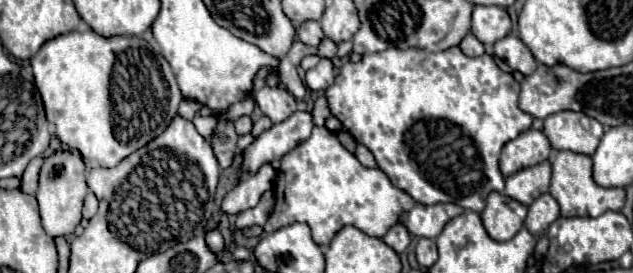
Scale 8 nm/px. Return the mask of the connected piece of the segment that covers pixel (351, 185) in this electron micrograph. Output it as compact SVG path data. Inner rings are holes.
M319 126L313 128L303 144L281 158L275 188L275 210L263 230L275 232L293 222L305 222L311 228L315 244L321 248L327 248L333 236L347 224L369 236L381 238L399 222L403 212L409 212L415 206L415 200L407 192L395 188L385 172L363 166L341 146L335 132Z

